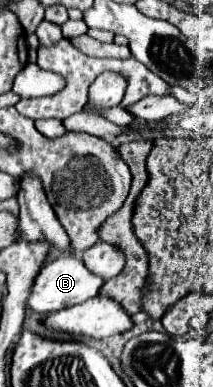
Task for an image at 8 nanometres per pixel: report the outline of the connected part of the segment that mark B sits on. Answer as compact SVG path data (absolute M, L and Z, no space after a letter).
M61 255L59 259L43 265L43 269L39 271L39 275L33 283L33 291L29 295L27 305L37 313L53 313L53 311L83 303L91 297L97 297L103 283L105 283L105 279L101 279L99 275L93 275L81 259L71 257L71 255Z

